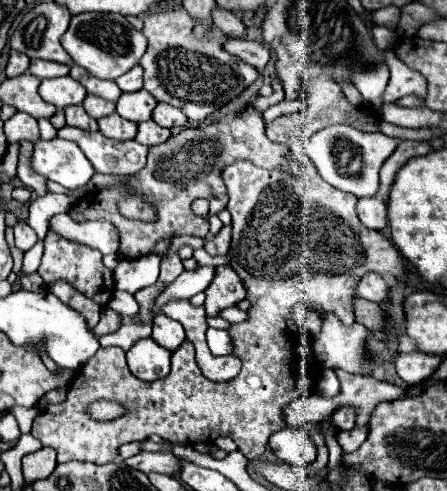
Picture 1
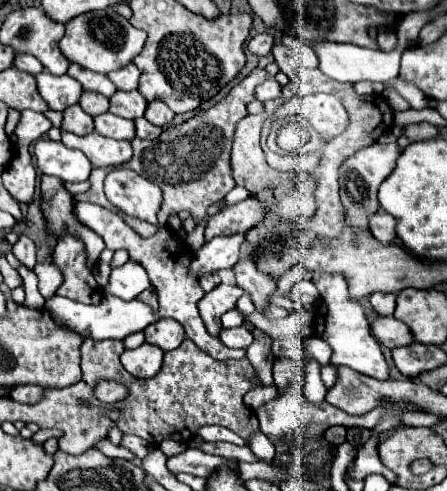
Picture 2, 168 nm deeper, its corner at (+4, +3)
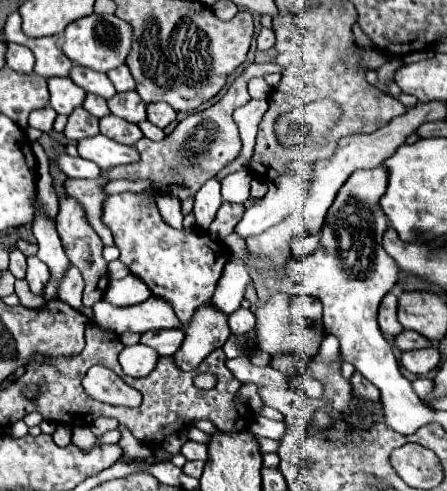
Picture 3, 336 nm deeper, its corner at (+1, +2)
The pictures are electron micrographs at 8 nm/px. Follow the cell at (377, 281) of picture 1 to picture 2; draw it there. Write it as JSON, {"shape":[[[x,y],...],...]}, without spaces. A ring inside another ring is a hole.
{"shape":[[[374,293],[370,295],[370,303],[378,315],[390,317],[394,315],[394,309],[396,309],[396,295],[394,293]]]}

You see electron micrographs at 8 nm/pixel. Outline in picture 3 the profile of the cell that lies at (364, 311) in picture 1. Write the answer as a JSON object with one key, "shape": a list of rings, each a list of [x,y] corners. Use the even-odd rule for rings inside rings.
{"shape":[[[403,330],[401,334],[397,334],[393,338],[393,342],[399,350],[419,350],[419,348],[429,348],[431,346],[431,342],[427,338],[423,338],[421,334],[417,334],[413,330]]]}

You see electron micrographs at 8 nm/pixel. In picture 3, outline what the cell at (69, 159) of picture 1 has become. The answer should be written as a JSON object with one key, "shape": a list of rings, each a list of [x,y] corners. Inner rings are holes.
{"shape":[[[57,154],[55,156],[55,166],[67,174],[69,178],[99,178],[101,168],[93,164],[91,160],[83,160],[81,156],[69,156],[69,154]]]}

